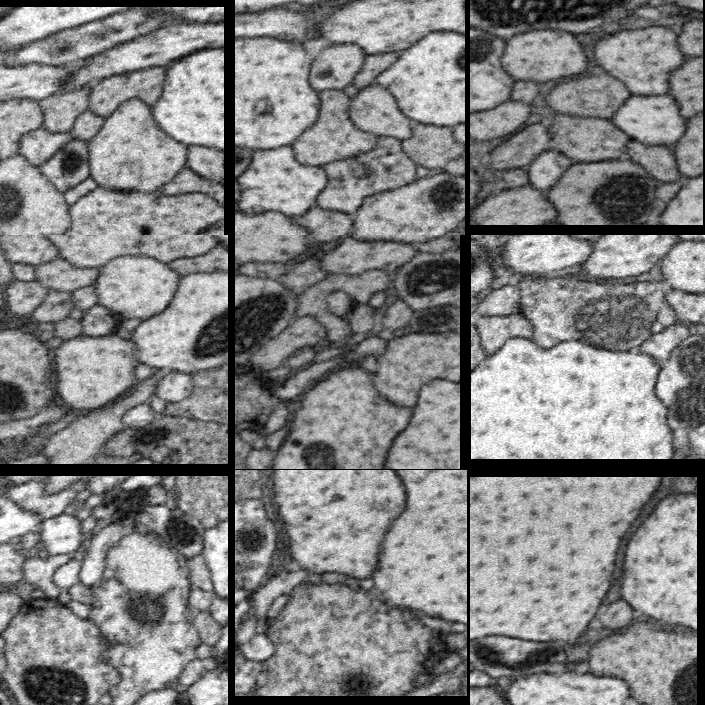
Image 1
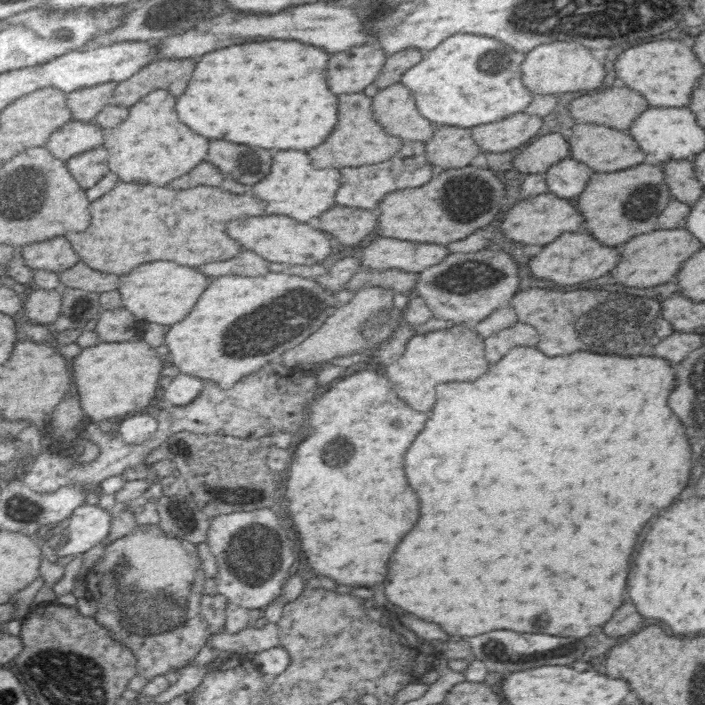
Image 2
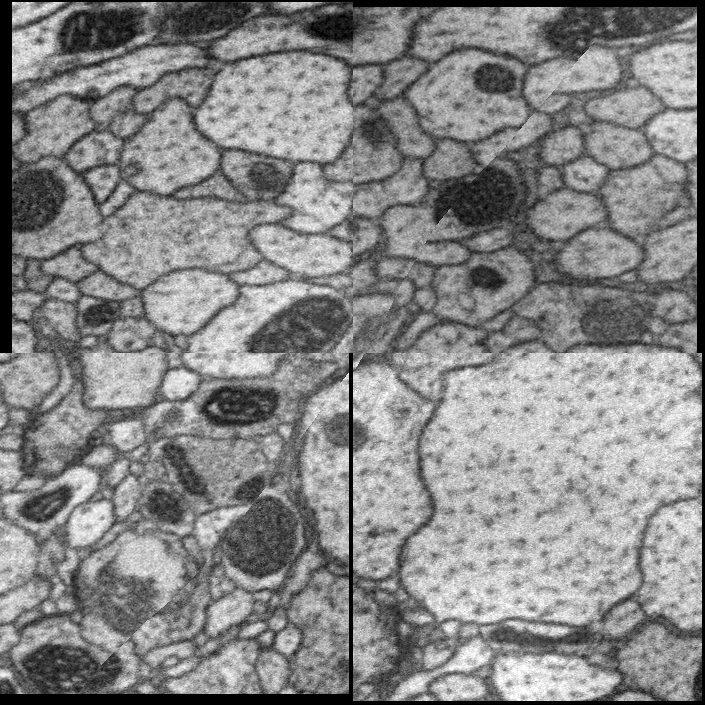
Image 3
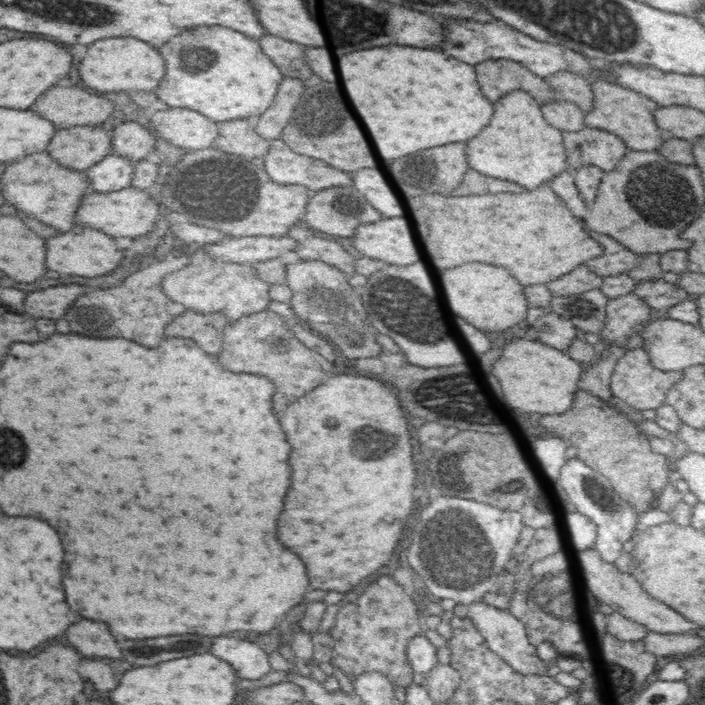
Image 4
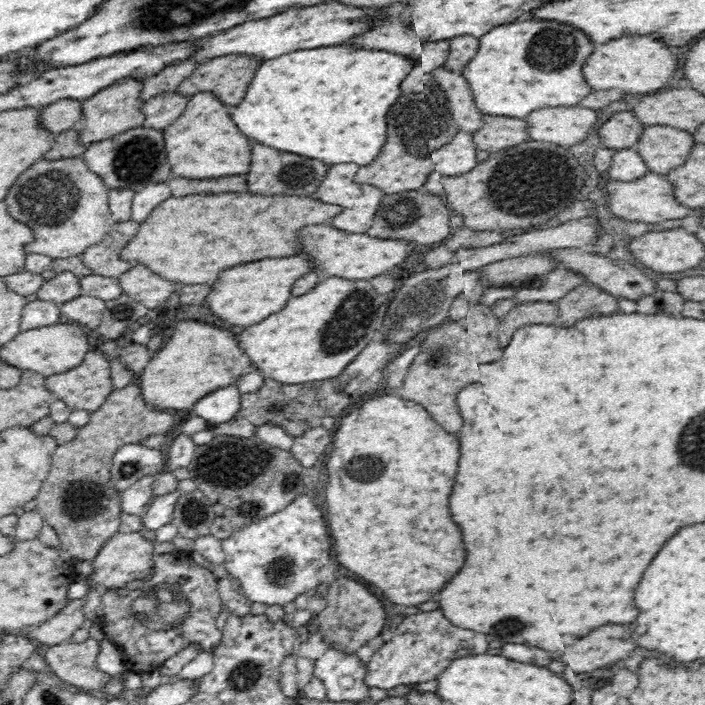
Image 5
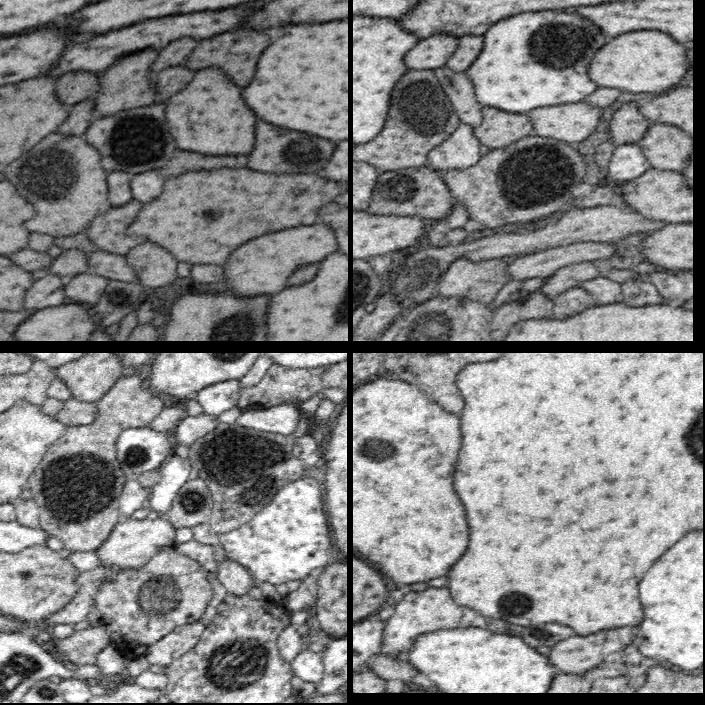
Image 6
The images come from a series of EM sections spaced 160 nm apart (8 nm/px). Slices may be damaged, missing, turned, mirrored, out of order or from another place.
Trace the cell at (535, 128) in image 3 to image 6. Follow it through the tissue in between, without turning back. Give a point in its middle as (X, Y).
(572, 123)

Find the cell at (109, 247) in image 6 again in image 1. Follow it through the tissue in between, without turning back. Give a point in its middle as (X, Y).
(32, 247)

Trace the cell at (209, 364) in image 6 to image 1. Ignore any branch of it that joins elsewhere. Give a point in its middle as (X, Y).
(92, 371)

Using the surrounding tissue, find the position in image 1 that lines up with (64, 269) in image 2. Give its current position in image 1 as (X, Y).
(57, 262)

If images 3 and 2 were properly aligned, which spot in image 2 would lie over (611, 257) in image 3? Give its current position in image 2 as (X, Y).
(612, 260)

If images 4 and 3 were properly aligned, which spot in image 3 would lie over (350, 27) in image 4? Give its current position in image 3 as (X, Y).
(347, 32)

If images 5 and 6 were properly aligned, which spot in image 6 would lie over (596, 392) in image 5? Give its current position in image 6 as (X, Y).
(595, 388)

